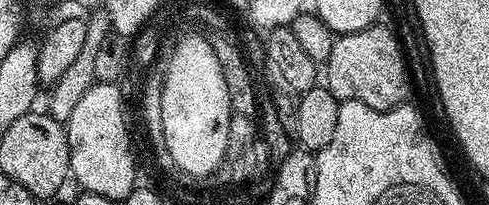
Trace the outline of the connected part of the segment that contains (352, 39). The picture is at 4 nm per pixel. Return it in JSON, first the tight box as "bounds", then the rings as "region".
{"bounds":[323,23,410,109],"region":[[[378,23],[363,31],[343,33],[334,40],[323,77],[328,89],[341,101],[367,103],[367,107],[376,109],[394,109],[396,105],[406,104],[410,100],[405,53],[396,35],[384,29],[383,25]]]}

